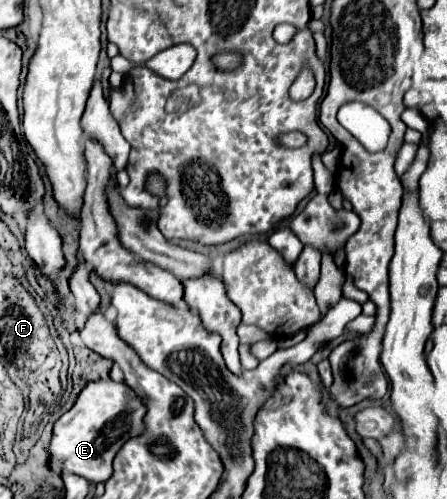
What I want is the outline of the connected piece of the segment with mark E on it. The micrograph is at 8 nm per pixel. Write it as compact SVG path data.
M97 379L85 385L85 389L79 393L75 405L55 423L53 427L53 439L51 439L51 455L59 457L63 461L63 469L71 471L75 475L85 477L89 483L101 483L107 481L113 475L113 459L119 453L119 449L129 441L145 433L145 415L147 407L141 397L127 385L127 383L115 383L113 379Z

